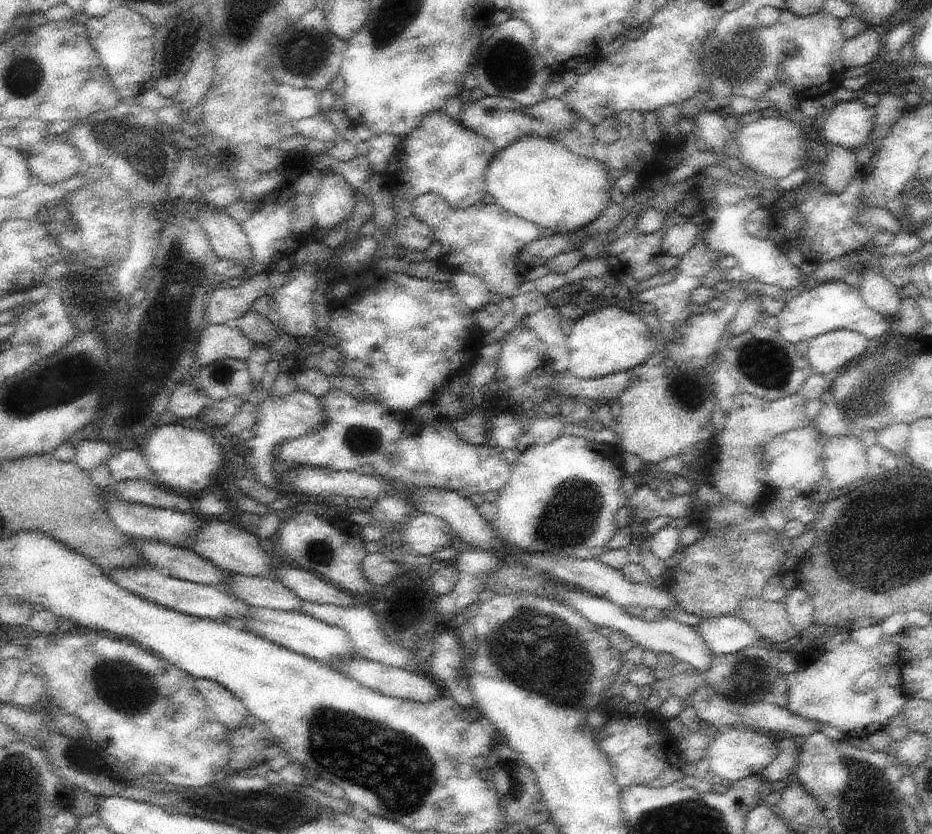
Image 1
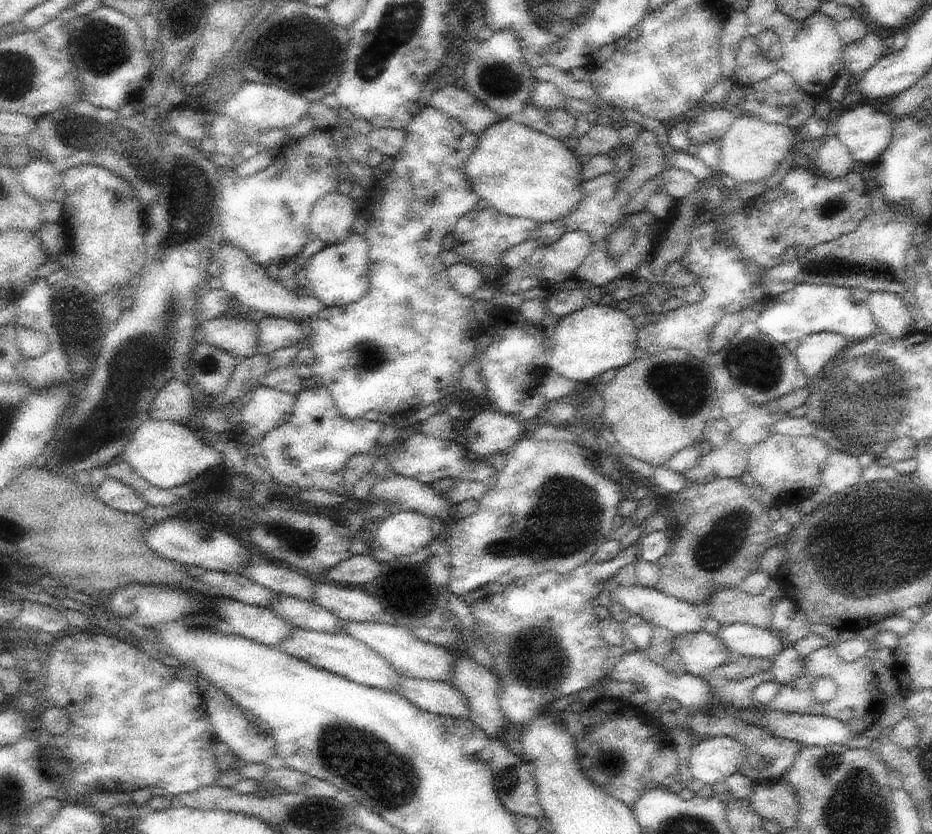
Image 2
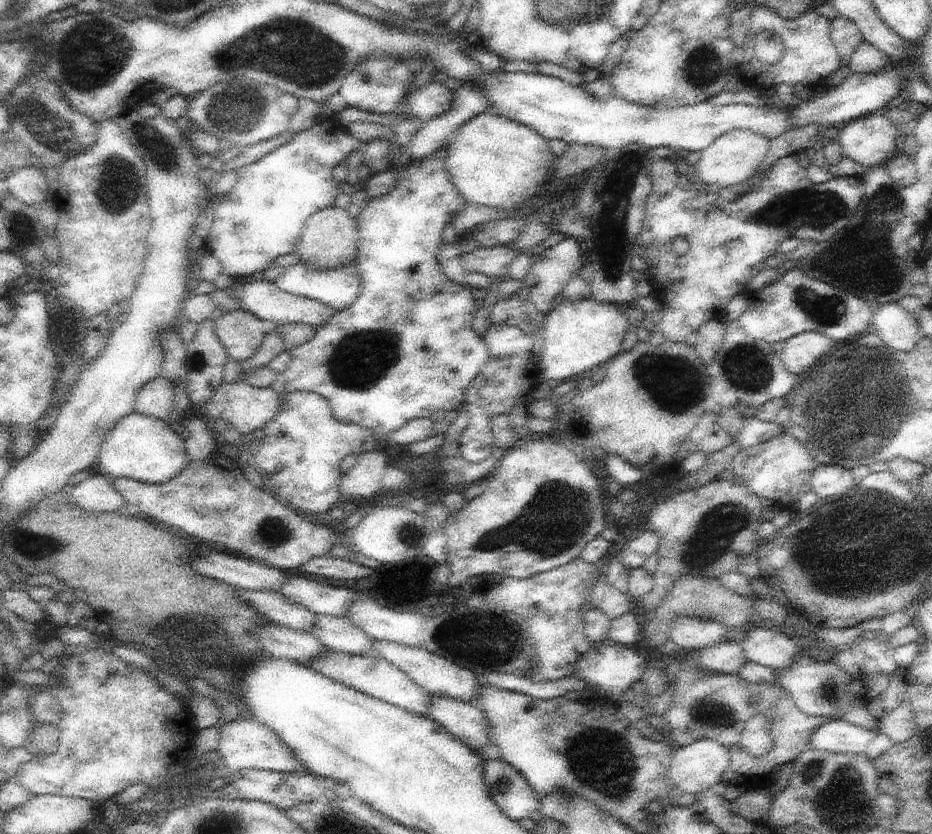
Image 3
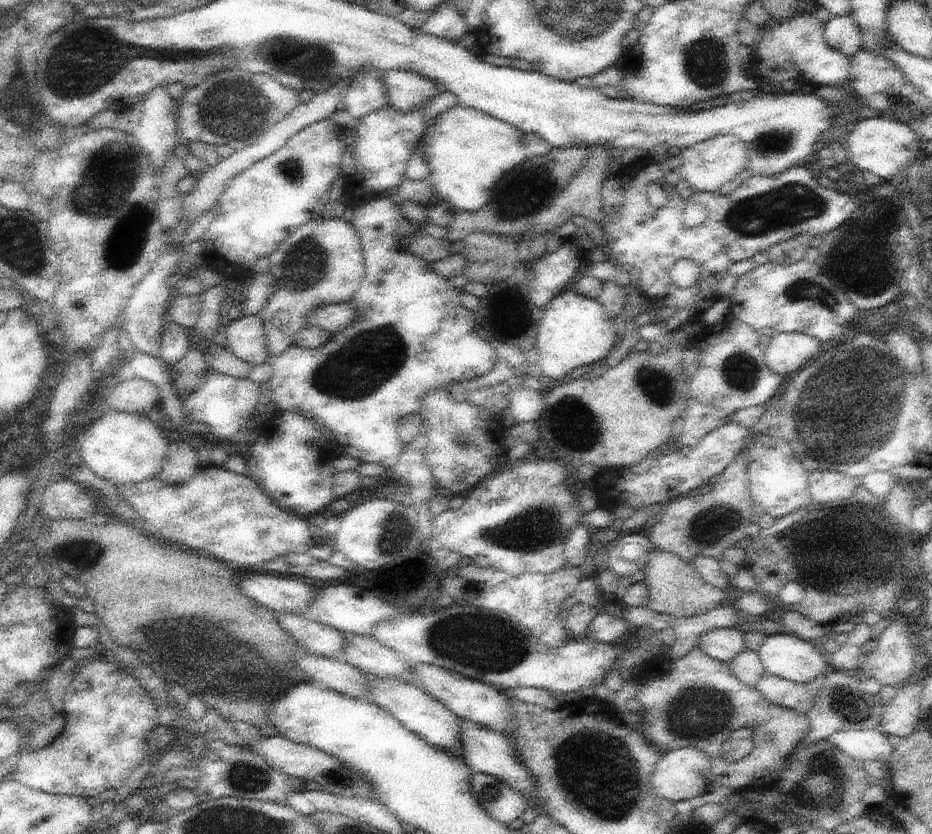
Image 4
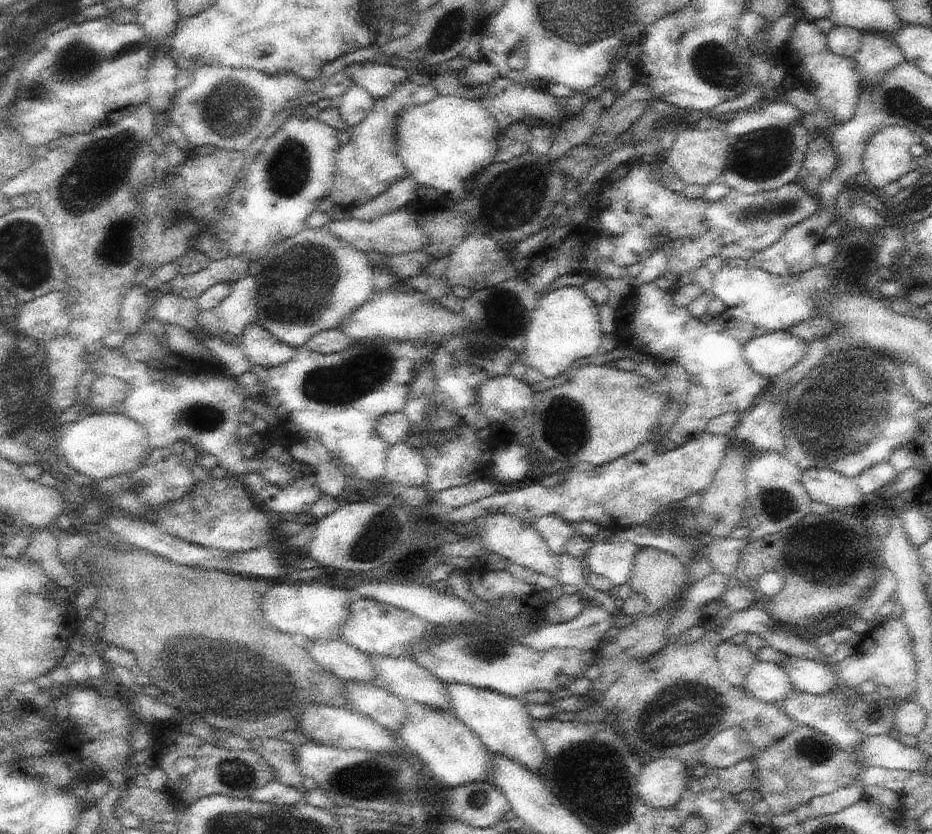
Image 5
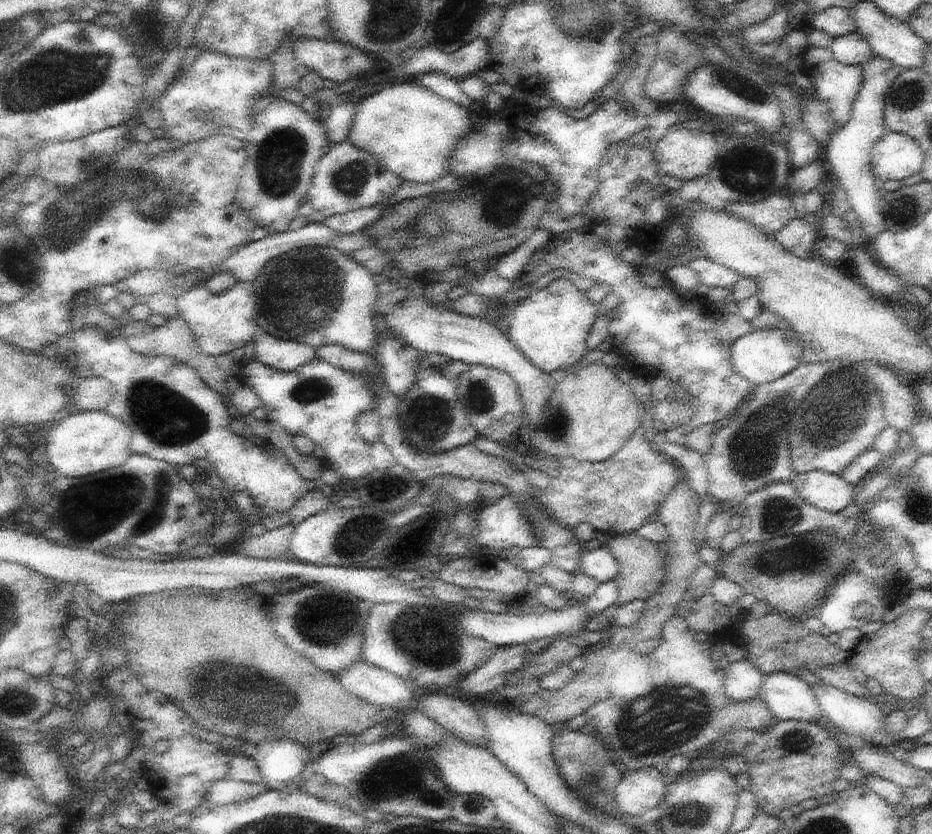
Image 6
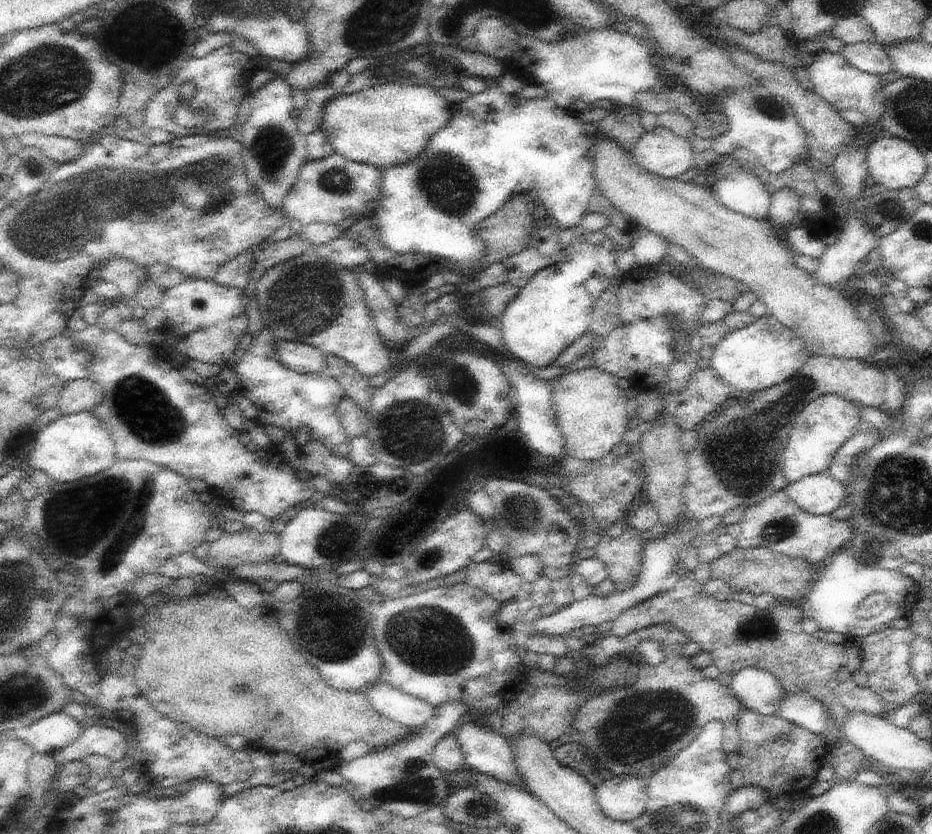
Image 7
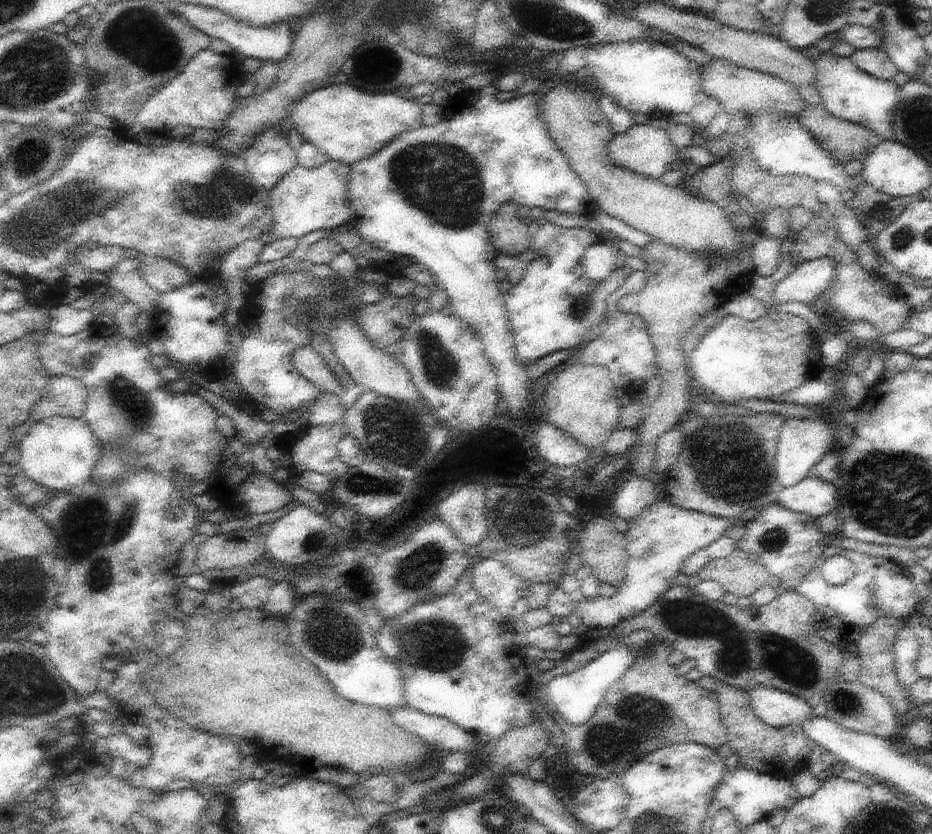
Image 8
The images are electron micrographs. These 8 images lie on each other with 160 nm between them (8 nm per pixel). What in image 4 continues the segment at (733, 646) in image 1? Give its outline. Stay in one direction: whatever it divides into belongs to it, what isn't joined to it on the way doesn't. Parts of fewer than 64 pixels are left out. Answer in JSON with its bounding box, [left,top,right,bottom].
[756,634,830,683]

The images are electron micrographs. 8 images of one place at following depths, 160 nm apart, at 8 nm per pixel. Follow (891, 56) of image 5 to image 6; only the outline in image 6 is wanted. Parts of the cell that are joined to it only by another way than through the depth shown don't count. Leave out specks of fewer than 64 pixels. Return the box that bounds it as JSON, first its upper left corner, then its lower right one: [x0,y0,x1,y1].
[826,53,903,241]

